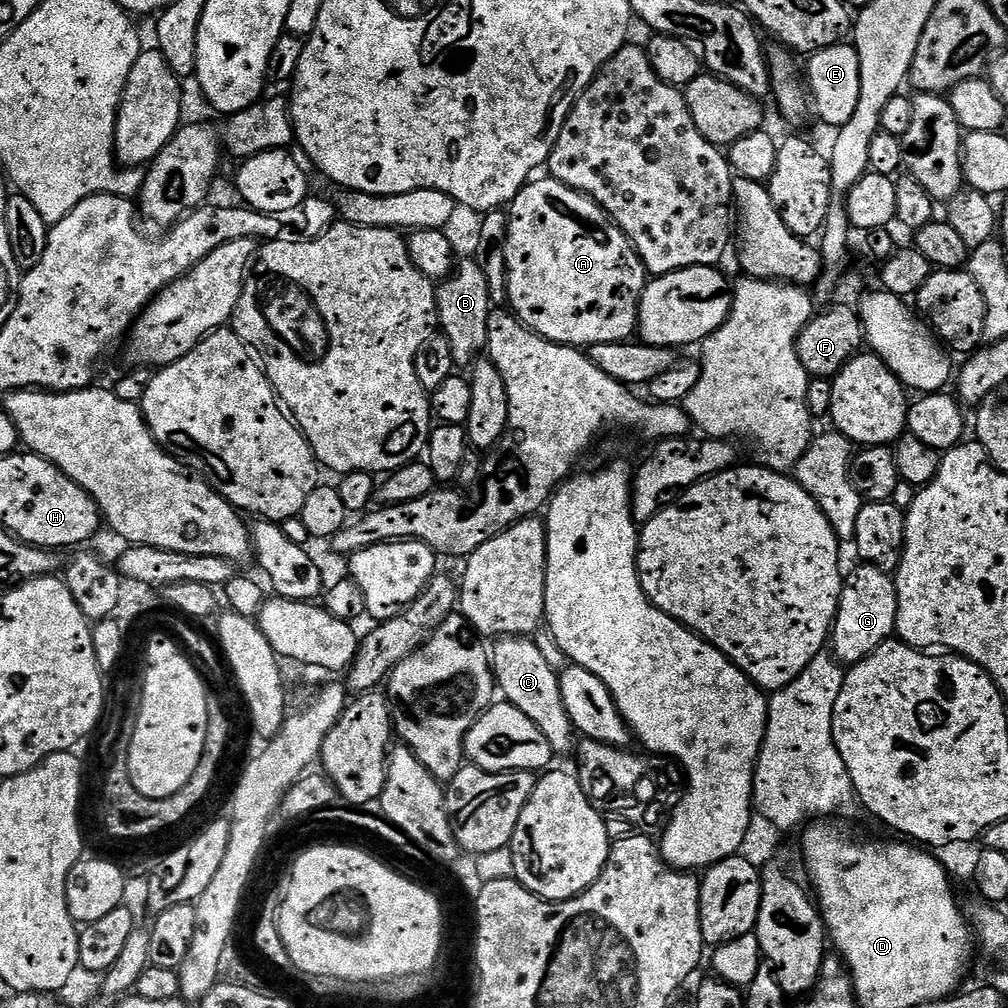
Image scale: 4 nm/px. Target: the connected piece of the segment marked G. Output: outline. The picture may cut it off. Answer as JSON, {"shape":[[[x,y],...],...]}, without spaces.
{"shape":[[[861,563],[859,567],[847,573],[830,637],[831,655],[845,666],[865,660],[874,650],[878,650],[878,646],[893,639],[896,630],[898,594],[895,579],[883,568],[872,564]]]}

